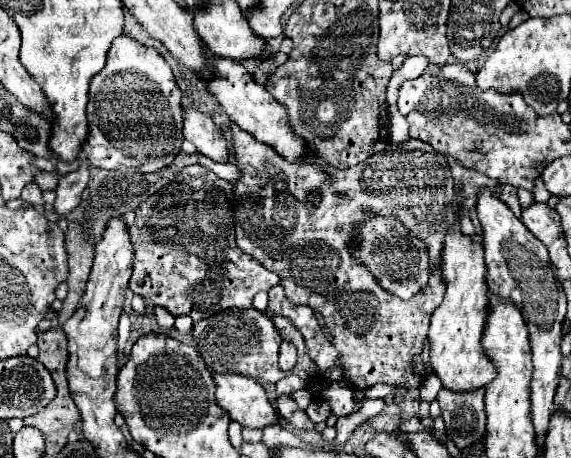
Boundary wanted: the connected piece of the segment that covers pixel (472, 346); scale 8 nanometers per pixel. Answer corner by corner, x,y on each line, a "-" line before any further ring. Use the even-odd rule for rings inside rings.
456,206
458,222
454,230
446,234
442,250
442,280
446,282
444,302
434,310
430,318
430,362
434,372
440,376
444,388
448,390
474,390
486,386
496,376
496,370
484,352
482,334
486,330
486,318
490,314
488,284
486,284
486,264
484,246
474,242
472,236
462,234
460,228
462,206

